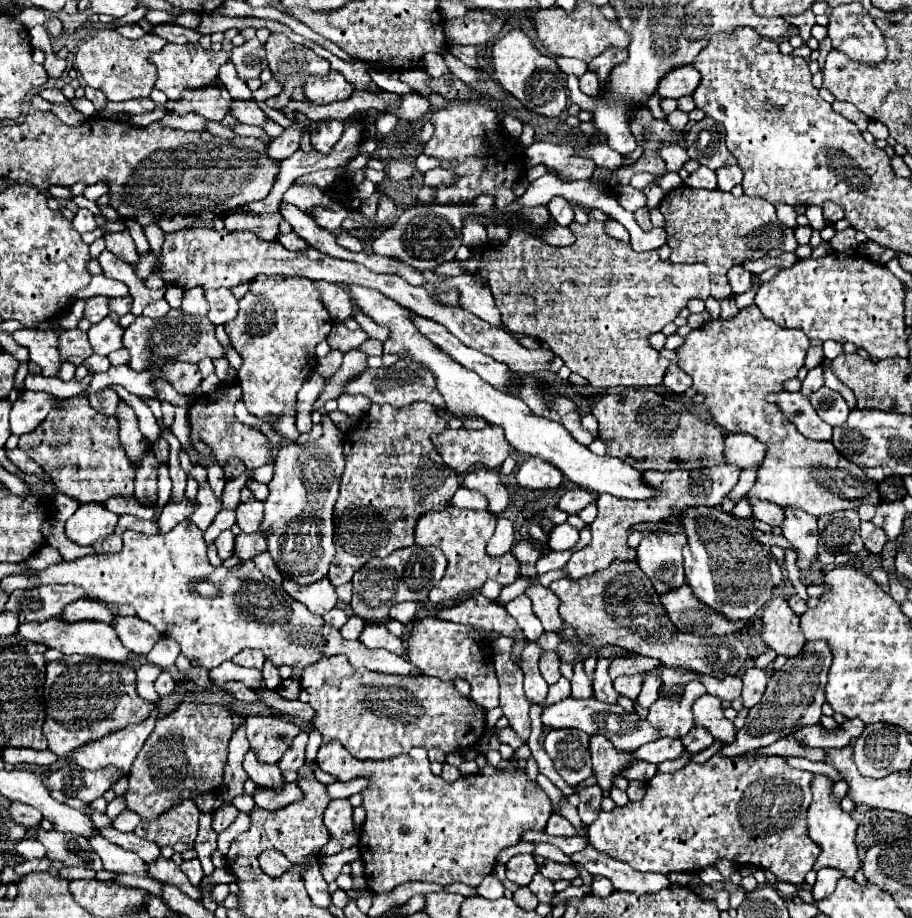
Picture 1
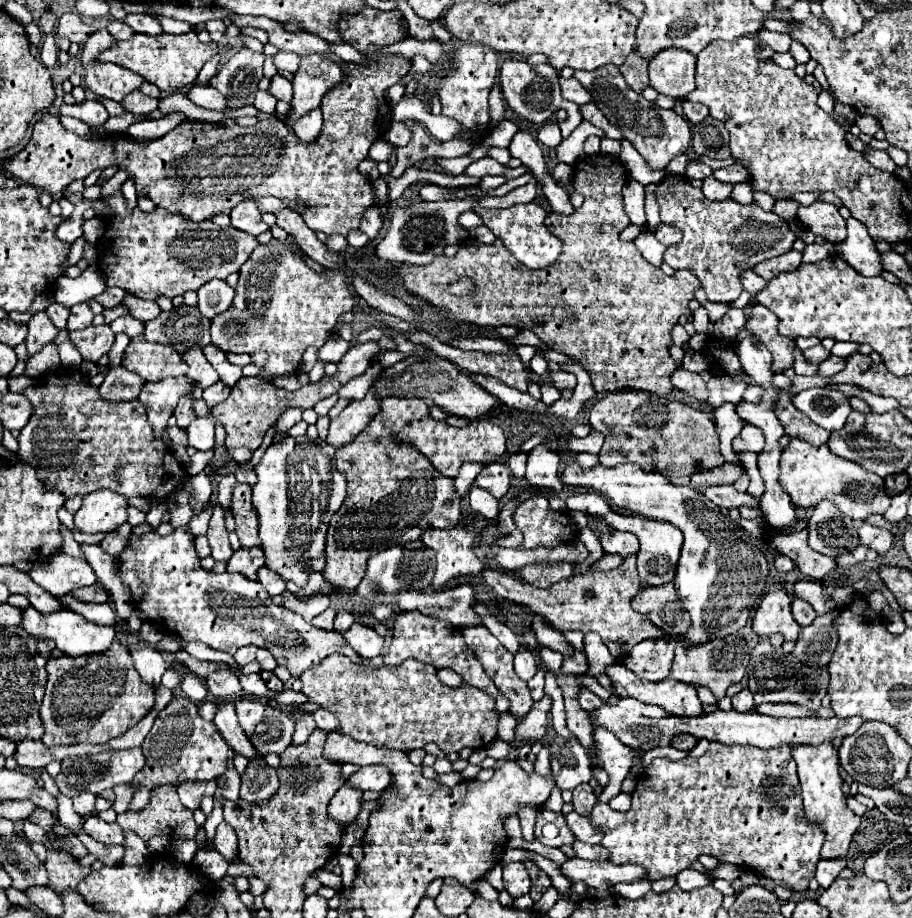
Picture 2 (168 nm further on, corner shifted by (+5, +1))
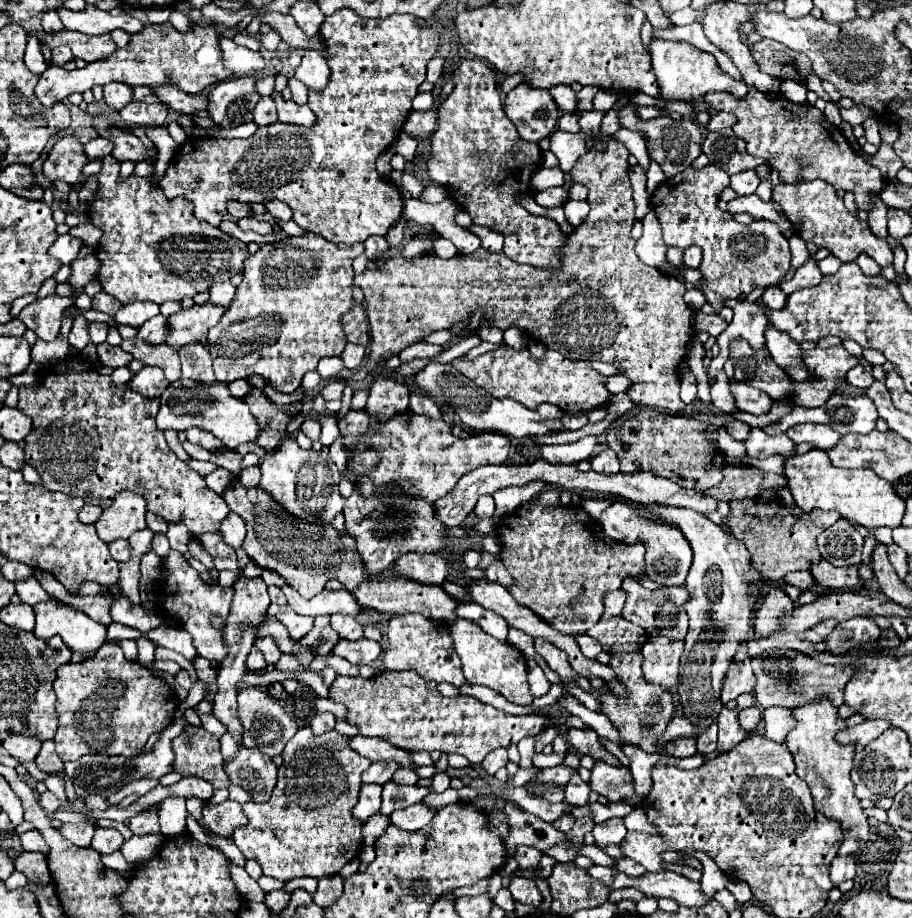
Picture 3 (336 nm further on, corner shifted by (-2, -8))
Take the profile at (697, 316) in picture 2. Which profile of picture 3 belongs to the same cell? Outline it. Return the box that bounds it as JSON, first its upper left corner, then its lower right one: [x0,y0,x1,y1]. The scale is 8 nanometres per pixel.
[651,163,791,313]

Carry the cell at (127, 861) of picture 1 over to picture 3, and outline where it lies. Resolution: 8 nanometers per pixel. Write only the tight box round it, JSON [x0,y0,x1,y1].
[43,775,67,807]

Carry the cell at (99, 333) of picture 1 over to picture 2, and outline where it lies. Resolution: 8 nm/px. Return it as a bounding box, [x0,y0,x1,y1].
[110,316,144,338]

